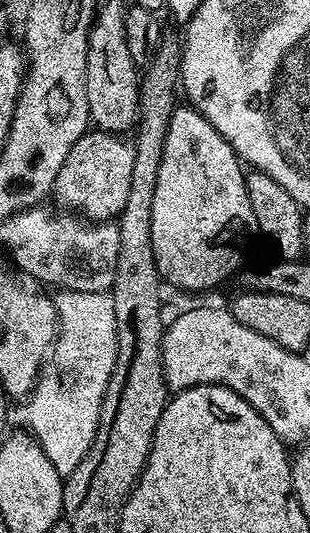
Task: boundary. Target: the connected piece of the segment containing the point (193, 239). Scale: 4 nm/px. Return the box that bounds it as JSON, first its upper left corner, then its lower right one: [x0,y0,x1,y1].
[151,104,258,290]

